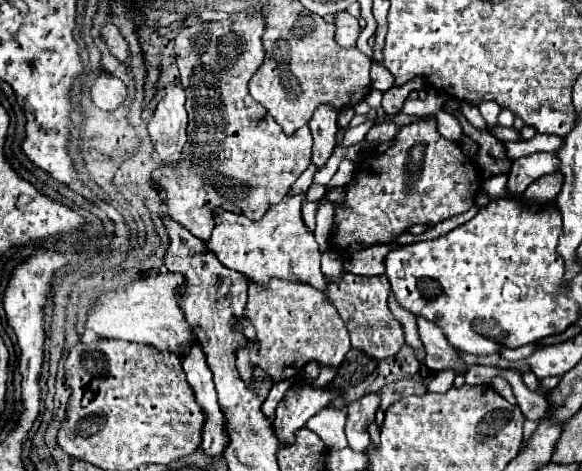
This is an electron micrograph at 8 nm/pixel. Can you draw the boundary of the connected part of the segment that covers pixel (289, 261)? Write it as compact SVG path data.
M305 193L299 195L285 195L277 205L271 205L259 221L247 219L243 213L231 213L223 209L213 209L215 229L207 243L207 249L217 255L217 259L235 271L243 271L253 281L271 281L271 279L285 279L285 281L301 281L309 283L315 289L325 289L327 277L321 273L321 251L313 233L307 229L301 217Z

